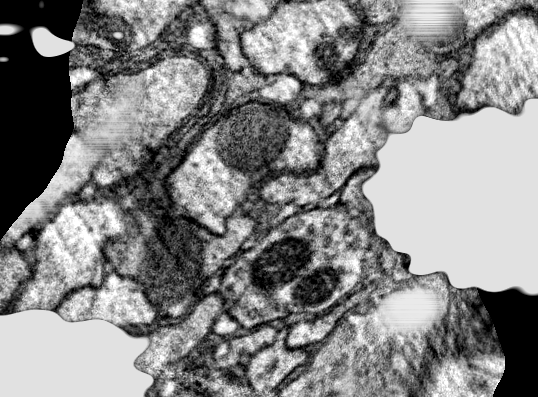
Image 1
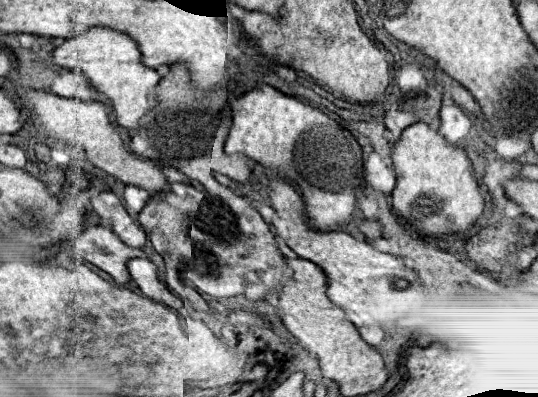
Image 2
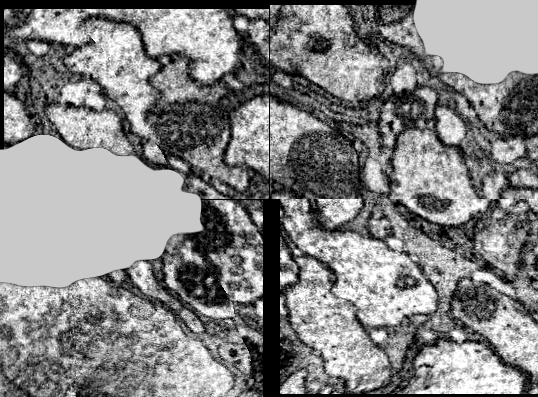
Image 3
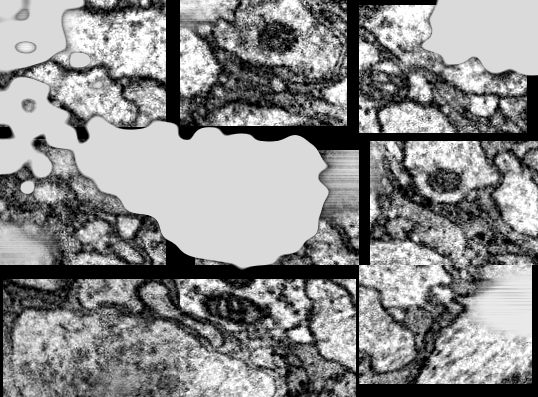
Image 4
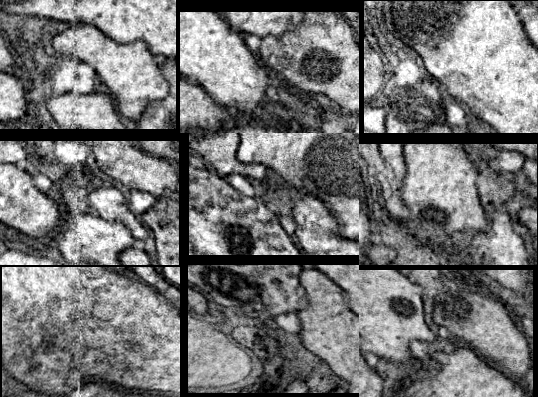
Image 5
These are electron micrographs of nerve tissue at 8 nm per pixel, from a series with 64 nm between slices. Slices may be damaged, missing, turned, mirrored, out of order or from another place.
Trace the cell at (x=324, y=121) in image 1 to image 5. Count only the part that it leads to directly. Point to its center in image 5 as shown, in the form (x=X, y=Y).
(x=382, y=257)

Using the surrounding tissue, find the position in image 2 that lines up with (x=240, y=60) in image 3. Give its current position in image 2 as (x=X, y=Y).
(x=242, y=52)

